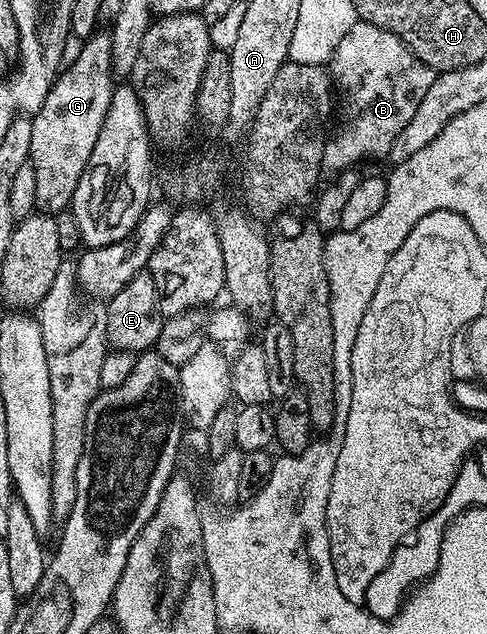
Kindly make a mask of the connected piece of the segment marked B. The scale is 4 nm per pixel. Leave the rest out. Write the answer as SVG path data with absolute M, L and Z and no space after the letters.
M361 21L344 33L328 70L336 92L336 122L324 145L322 165L327 172L346 171L365 159L385 160L392 141L412 121L416 109L420 109L420 101L424 101L424 93L428 93L436 78L435 72L417 59L398 36Z

